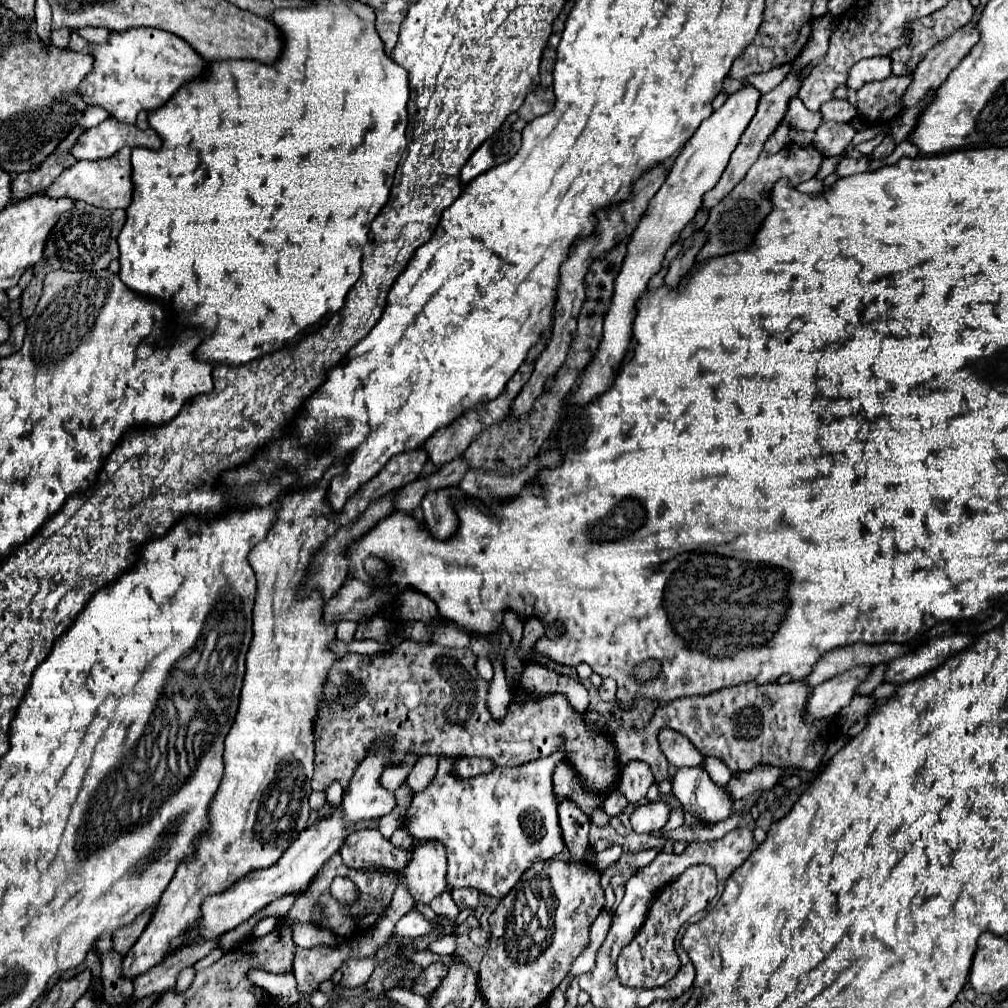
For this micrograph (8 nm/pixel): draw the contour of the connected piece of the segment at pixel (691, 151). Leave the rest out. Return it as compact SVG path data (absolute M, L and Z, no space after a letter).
M745 85L739 91L731 93L727 97L727 101L723 103L723 107L713 111L711 117L707 117L699 125L695 135L687 141L687 145L675 159L675 165L673 165L667 181L651 199L647 213L643 215L639 227L635 229L635 233L631 237L631 251L623 263L623 271L619 273L619 279L615 279L615 299L611 303L611 311L607 313L607 319L603 325L603 339L601 339L599 351L597 351L595 359L591 361L591 365L585 369L577 391L573 391L569 395L569 405L583 407L587 401L591 401L593 397L607 391L607 387L613 383L615 369L623 361L623 355L631 341L631 323L633 323L635 303L637 303L639 295L647 289L649 279L661 269L665 251L673 245L673 241L679 237L683 227L695 217L697 209L701 207L703 195L709 189L713 189L715 183L721 179L721 175L729 163L729 157L739 143L739 137L743 135L743 131L747 129L749 121L753 119L755 111L757 111L759 97L761 97L761 91L755 89L753 85Z

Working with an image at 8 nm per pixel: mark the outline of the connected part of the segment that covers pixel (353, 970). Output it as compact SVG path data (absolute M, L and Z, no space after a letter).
M369 957L369 959L347 959L341 965L341 971L343 971L341 985L343 987L365 985L367 979L371 977L373 969L375 969L375 959L373 957Z

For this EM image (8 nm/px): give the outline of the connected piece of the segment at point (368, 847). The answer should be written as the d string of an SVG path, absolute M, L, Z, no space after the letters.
M359 829L345 839L341 859L351 869L369 869L379 865L389 871L401 871L413 859L413 849L393 847L377 829Z

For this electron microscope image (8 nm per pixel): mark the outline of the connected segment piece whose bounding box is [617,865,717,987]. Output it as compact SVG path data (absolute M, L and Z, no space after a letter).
M707 865L689 867L679 879L663 887L655 897L655 903L645 919L645 925L635 935L635 939L619 953L617 959L617 975L623 985L627 987L661 987L663 983L671 981L679 971L679 955L675 953L675 937L679 927L693 917L695 913L703 911L713 897L717 895L717 879L715 871Z

